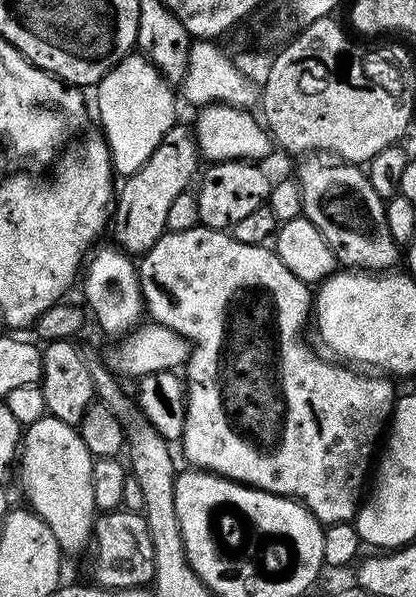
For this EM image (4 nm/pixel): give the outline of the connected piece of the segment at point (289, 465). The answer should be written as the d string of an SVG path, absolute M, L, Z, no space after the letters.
M197 225L189 232L168 232L162 234L153 244L148 254L138 259L139 291L143 293L143 305L148 315L152 314L158 325L169 328L183 337L191 345L189 361L185 371L185 397L187 411L185 412L185 428L181 439L183 454L192 467L204 472L219 474L222 478L230 478L233 482L242 482L245 486L254 486L256 490L264 490L270 494L280 494L282 498L293 498L302 502L307 511L321 524L332 526L338 522L349 522L354 519L365 494L365 483L377 454L377 447L384 437L389 425L391 411L395 409L397 390L394 390L382 377L370 378L370 373L348 368L335 360L326 357L318 358L307 351L303 343L303 329L308 329L309 319L313 314L313 290L308 283L292 276L285 264L276 256L274 249L266 245L249 246L241 244L230 233L221 230L211 230L208 226Z

